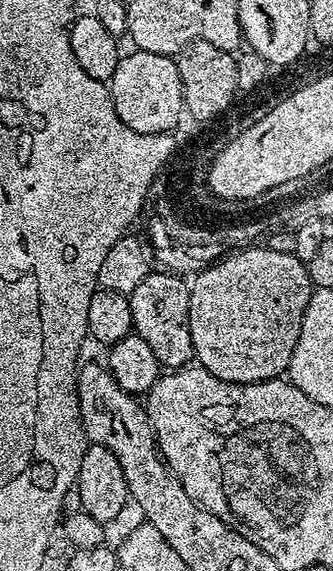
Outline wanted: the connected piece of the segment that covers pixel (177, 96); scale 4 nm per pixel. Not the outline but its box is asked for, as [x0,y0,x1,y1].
[109,49,184,133]

